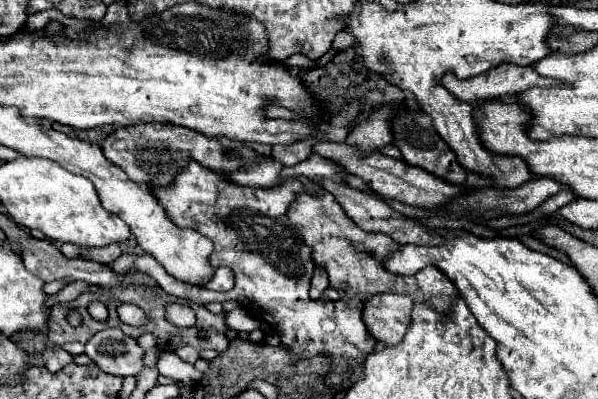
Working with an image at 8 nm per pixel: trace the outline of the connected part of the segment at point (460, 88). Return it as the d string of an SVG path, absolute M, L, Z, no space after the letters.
M499 64L479 76L459 80L455 74L447 72L441 84L461 102L475 104L477 100L499 98L499 96L519 96L533 86L561 86L555 78L539 76L533 66Z

